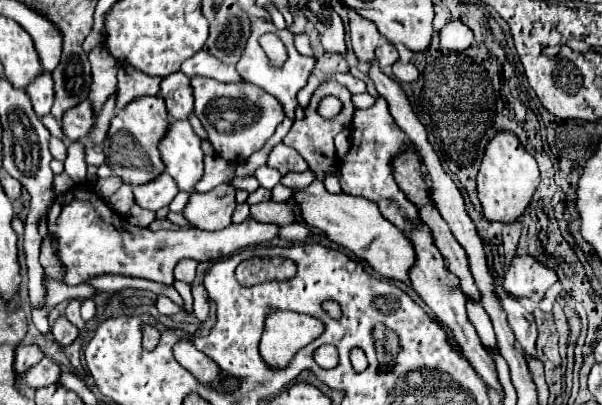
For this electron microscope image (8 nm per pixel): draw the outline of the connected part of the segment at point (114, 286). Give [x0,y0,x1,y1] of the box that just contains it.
[86,274,184,307]

